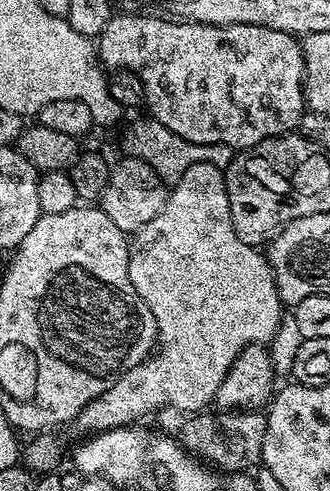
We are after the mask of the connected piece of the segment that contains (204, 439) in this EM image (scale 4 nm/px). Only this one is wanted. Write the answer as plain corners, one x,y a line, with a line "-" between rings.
215,409
212,415
207,414
191,413
184,418
187,420
180,425
177,434
179,446
189,456
223,473
243,473
254,468
263,453
266,414
255,409

